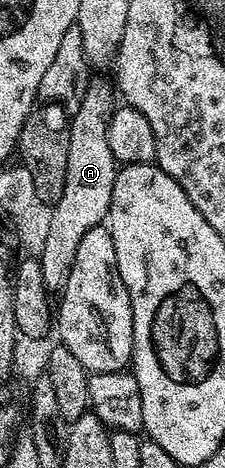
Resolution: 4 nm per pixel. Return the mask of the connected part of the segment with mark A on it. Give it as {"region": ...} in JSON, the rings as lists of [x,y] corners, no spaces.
{"region":[[[90,77],[89,87],[83,92],[83,100],[72,111],[69,120],[69,147],[67,148],[67,184],[63,184],[63,196],[52,206],[51,218],[43,233],[39,261],[44,284],[50,292],[64,290],[75,264],[75,252],[91,228],[102,225],[109,217],[111,188],[115,188],[115,176],[119,164],[111,156],[107,145],[107,128],[115,109],[115,86],[105,78]]]}

